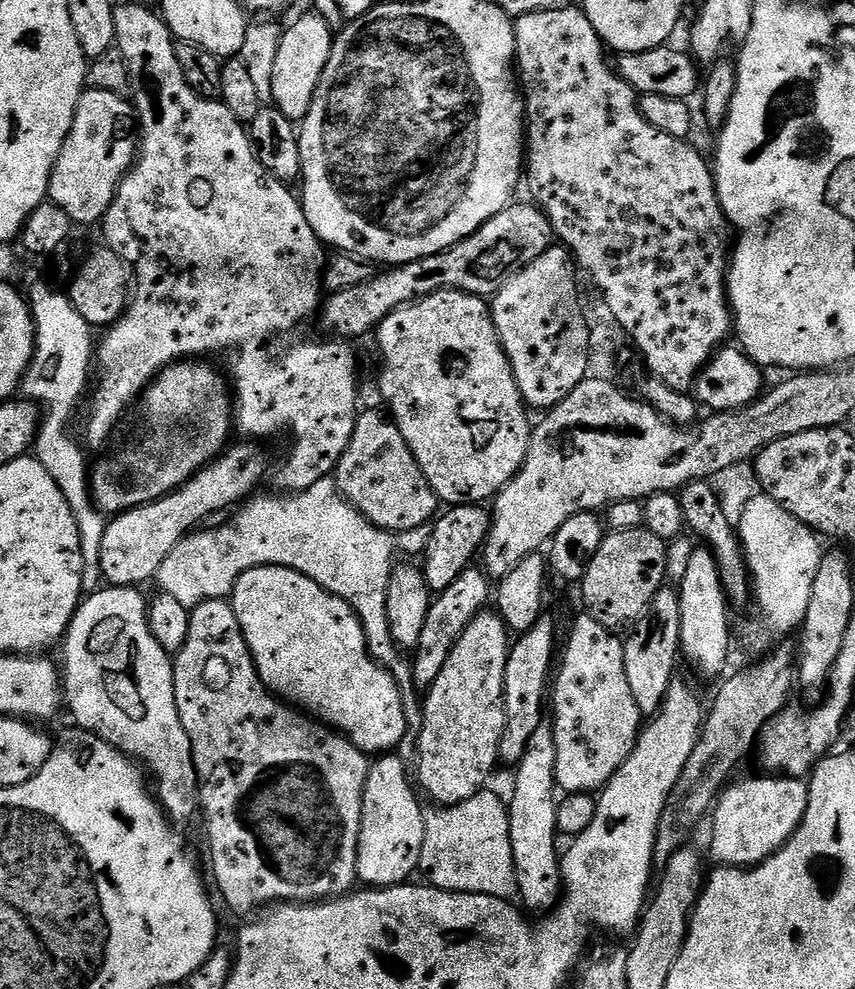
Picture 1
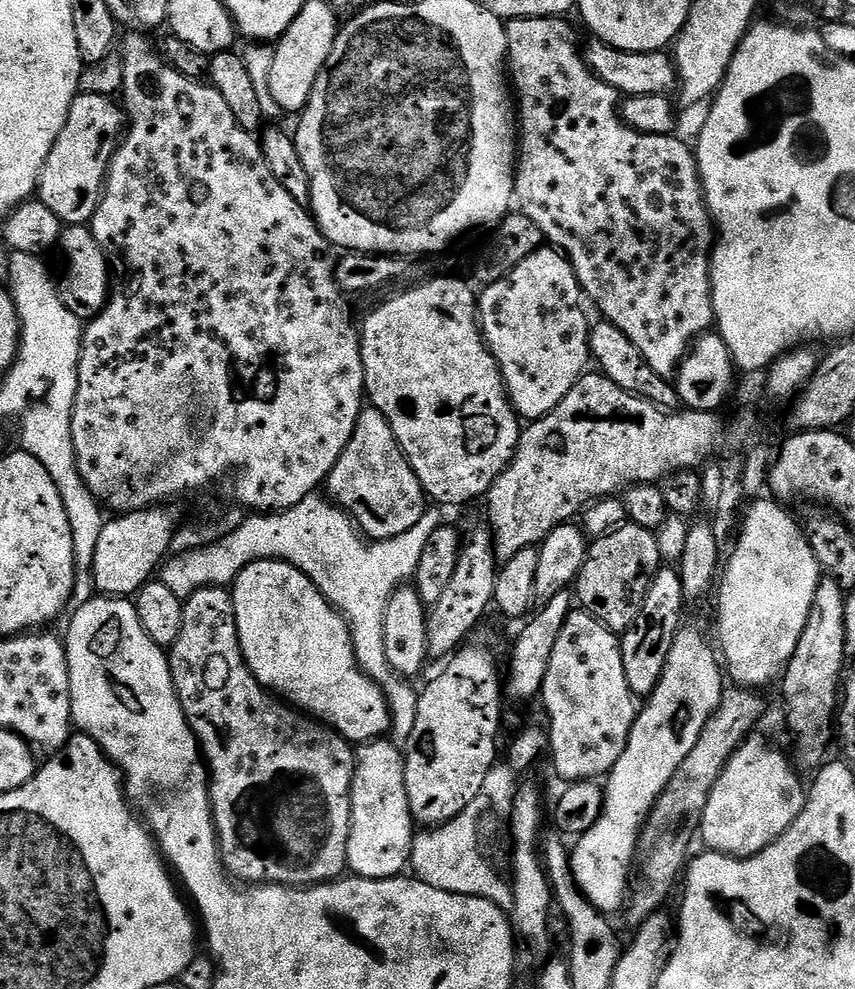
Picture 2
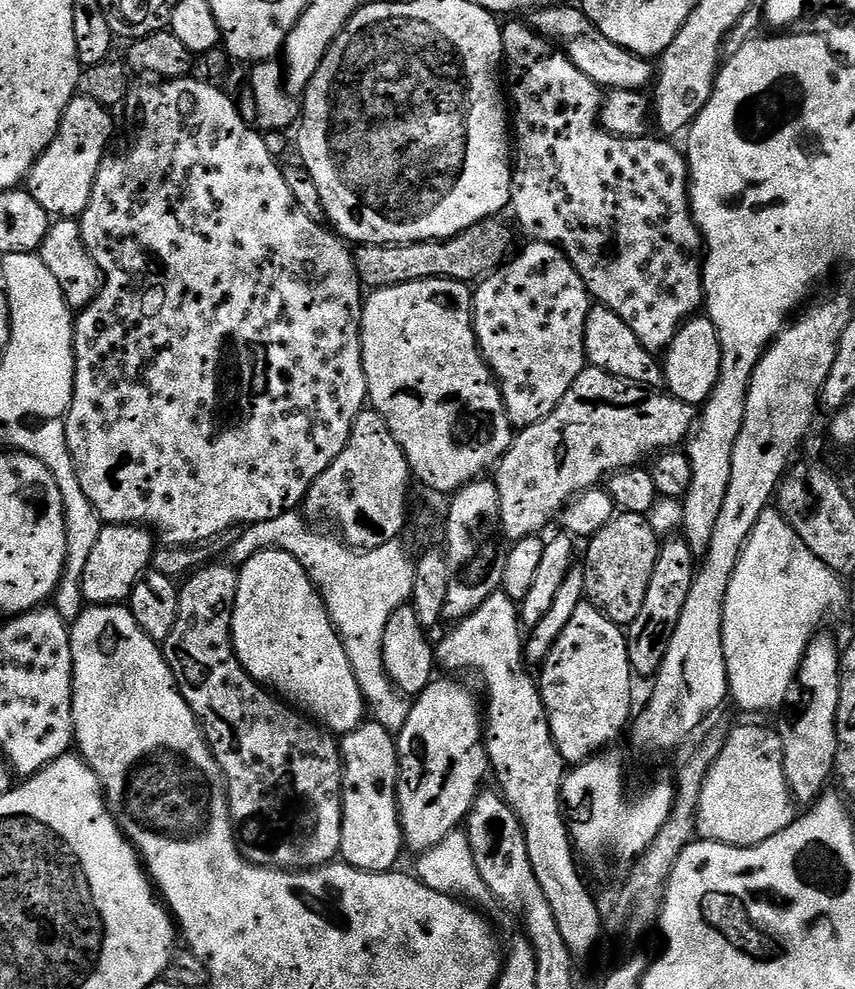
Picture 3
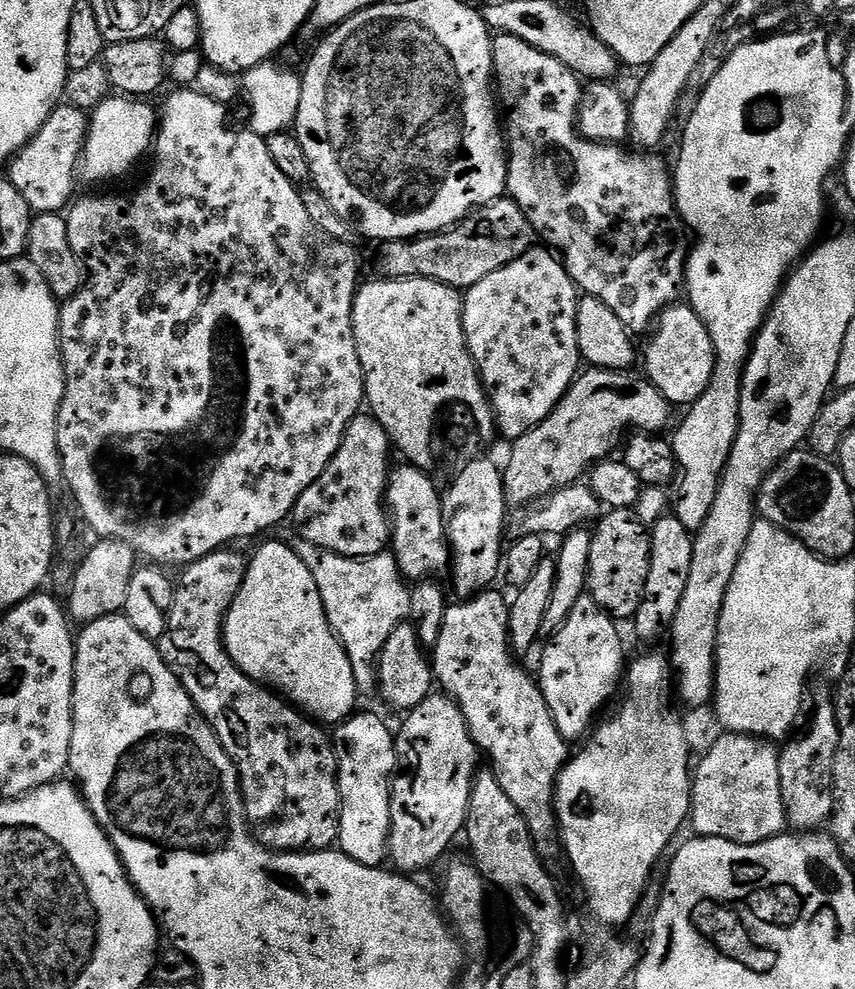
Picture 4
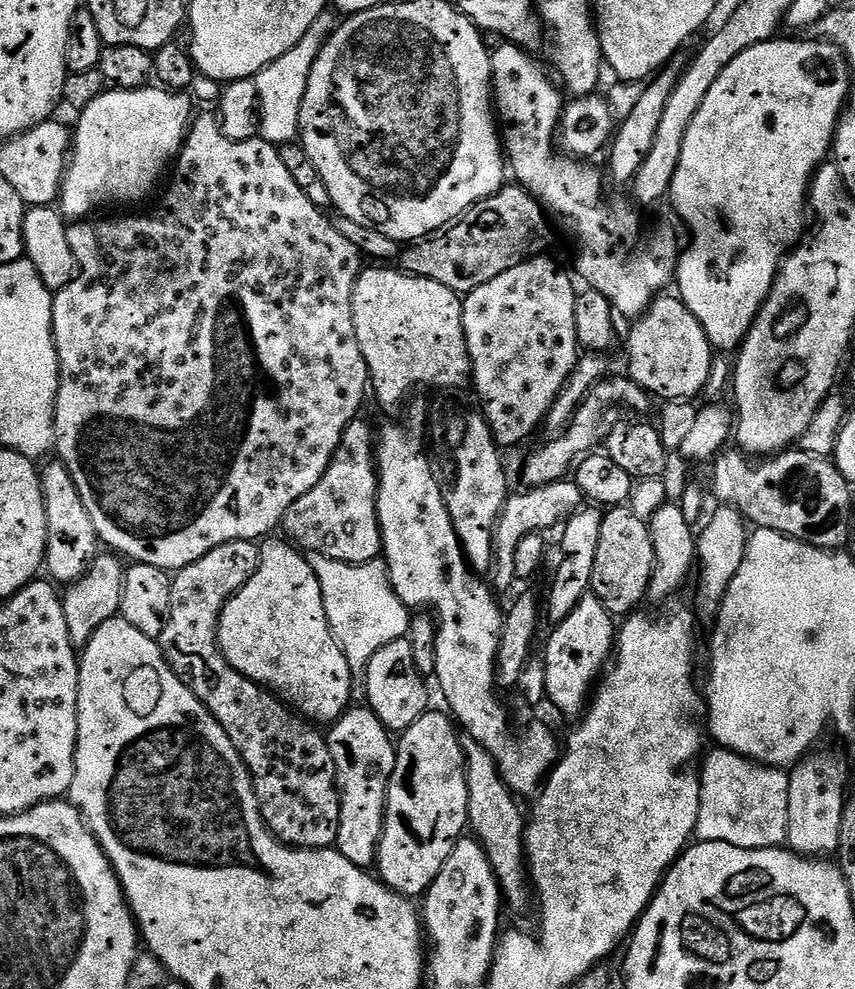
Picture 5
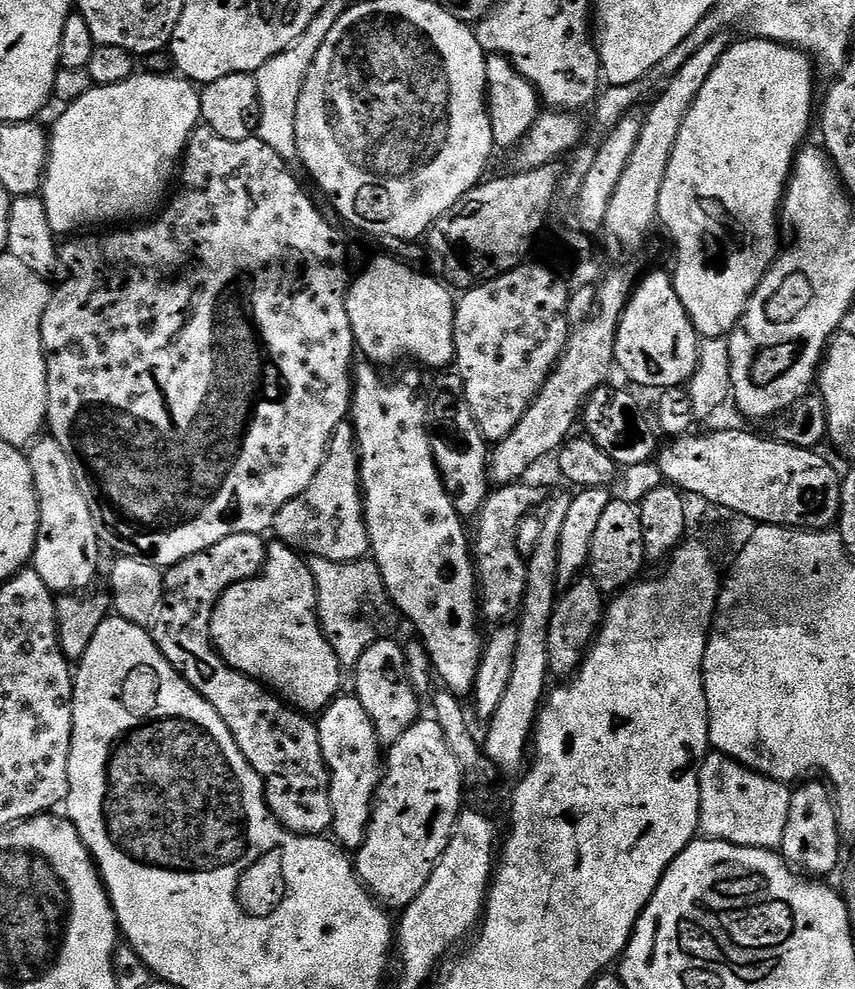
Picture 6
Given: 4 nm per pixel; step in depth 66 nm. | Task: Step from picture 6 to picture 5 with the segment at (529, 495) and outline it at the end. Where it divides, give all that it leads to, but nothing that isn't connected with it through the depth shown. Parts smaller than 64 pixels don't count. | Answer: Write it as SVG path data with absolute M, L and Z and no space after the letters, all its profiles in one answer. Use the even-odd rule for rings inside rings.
M565 478L555 480L546 486L528 488L524 492L513 491L504 503L504 510L500 514L494 533L494 572L500 584L513 583L516 571L514 570L514 550L522 538L531 532L543 533L544 528L555 529L563 525L564 521L577 512L585 503L582 490L577 486L575 479Z

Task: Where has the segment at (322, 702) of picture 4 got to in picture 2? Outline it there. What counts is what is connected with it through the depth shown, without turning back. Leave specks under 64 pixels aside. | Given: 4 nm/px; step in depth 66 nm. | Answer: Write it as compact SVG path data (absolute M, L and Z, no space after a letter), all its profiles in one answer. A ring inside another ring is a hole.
M256 560L250 566L246 566L246 570L242 570L242 574L238 574L238 578L231 585L230 591L232 593L232 601L234 602L236 629L240 639L240 652L244 655L244 661L247 662L248 668L261 686L275 694L279 699L287 702L291 707L331 728L333 732L340 733L345 740L356 746L367 744L369 740L381 739L391 729L392 716L388 712L388 699L384 697L384 692L381 691L380 687L358 666L348 623L333 608L332 603L321 594L318 586L314 586L314 582L310 582L310 578L306 578L306 574L302 574L302 570L290 566L285 560Z

